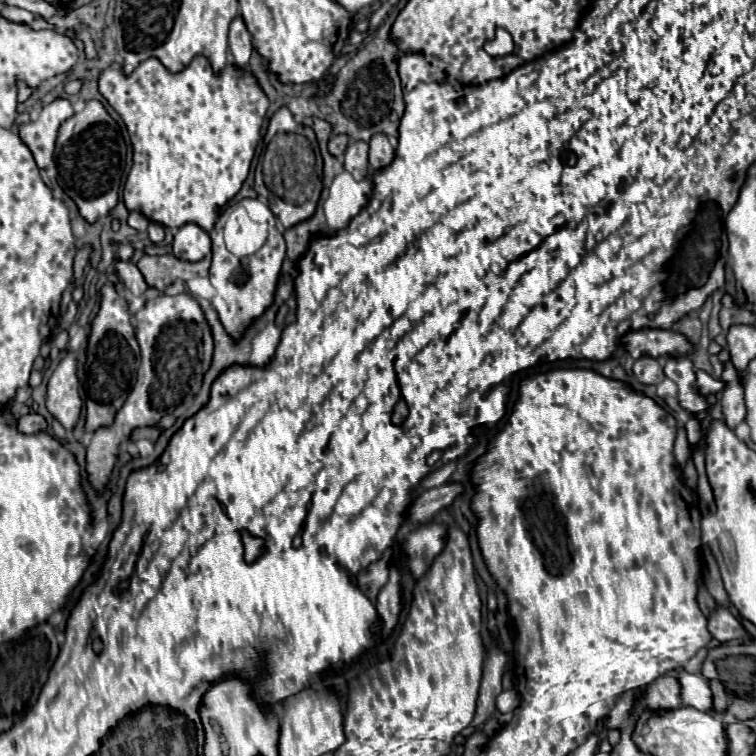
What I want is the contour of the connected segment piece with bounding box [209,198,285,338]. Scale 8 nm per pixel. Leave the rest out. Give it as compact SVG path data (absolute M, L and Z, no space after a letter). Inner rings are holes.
M245 198L241 202L249 214L255 214L255 218L267 218L269 222L269 240L267 244L255 254L255 258L235 258L231 256L227 250L213 250L213 262L209 268L209 278L211 284L215 288L215 296L213 296L213 306L225 326L225 330L233 336L239 338L243 334L243 330L251 324L253 318L261 316L265 312L265 308L273 302L273 294L275 294L275 286L277 286L277 278L281 272L281 264L285 258L285 240L281 236L281 232L277 230L277 218L273 216L273 212L259 202L257 198Z

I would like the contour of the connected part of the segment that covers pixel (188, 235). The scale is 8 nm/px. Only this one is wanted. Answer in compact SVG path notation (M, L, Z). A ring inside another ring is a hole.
M187 224L187 226L179 228L179 232L175 234L173 254L179 260L199 262L211 254L211 238L203 228L199 228L195 224Z

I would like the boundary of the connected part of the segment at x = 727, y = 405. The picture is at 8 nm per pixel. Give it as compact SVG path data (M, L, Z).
M731 362L723 370L721 380L727 382L727 388L725 388L723 400L721 400L721 406L723 406L721 410L725 416L725 424L731 430L735 430L745 420L745 400L743 400L743 384L737 382L737 372Z

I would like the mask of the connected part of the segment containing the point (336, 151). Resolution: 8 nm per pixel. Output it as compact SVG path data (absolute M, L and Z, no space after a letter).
M333 136L331 140L329 140L329 154L331 156L335 156L335 158L339 158L339 156L343 156L343 152L345 152L345 148L347 148L347 142L349 142L349 138L347 136Z

